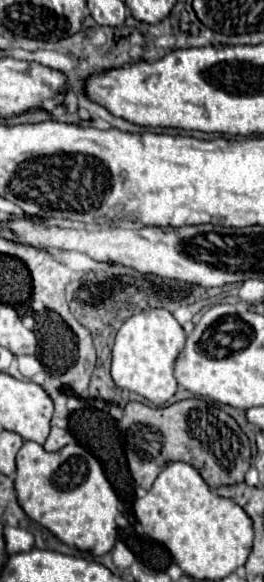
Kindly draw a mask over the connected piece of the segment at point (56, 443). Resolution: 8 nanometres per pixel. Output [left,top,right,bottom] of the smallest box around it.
[44,426,74,452]

